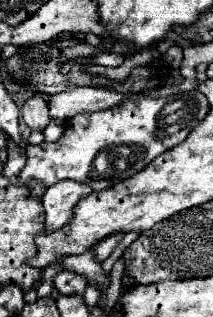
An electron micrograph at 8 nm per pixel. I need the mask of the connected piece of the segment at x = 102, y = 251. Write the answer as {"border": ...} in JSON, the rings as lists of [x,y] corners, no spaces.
{"border":[[[116,233],[98,242],[93,249],[93,252],[95,252],[95,258],[101,260],[101,262],[107,259],[122,240],[123,236],[124,233]]]}

